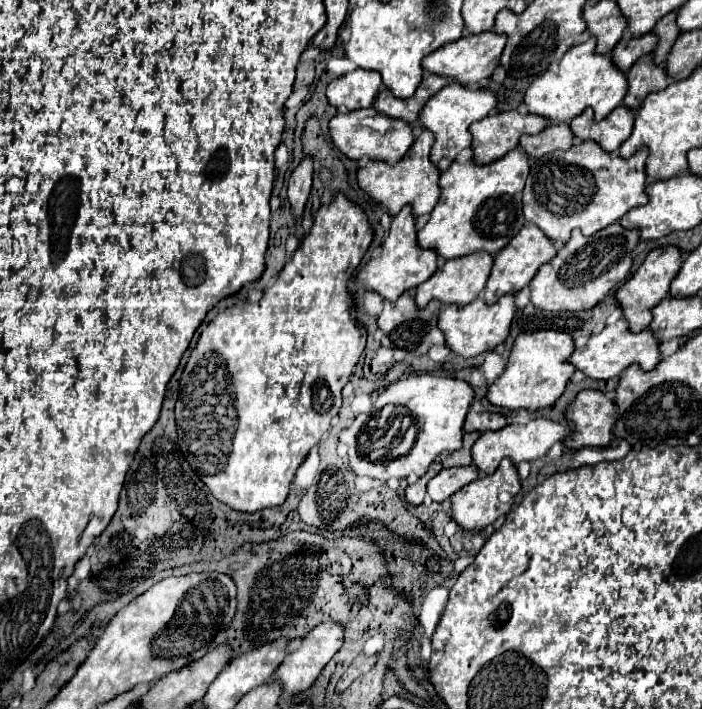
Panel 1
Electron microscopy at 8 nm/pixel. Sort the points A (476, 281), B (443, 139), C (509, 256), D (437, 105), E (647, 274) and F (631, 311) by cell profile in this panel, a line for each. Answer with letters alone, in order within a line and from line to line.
A
B D
C
E F

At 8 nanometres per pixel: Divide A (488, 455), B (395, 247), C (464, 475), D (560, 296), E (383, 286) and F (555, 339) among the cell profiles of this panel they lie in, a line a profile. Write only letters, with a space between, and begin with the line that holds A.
A
B E
C
D
F

